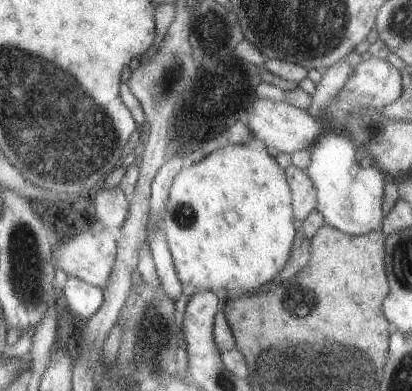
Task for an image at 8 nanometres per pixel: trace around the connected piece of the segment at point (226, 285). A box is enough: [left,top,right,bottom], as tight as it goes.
[163,138,297,294]

